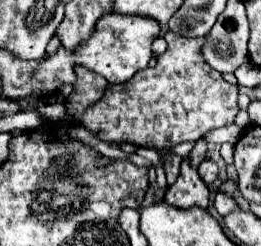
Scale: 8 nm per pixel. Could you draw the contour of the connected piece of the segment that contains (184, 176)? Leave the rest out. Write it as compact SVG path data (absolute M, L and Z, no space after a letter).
M190 157L182 159L180 165L180 175L176 179L174 185L168 187L166 191L166 201L174 207L190 207L190 205L198 205L198 207L208 207L208 187L206 183L200 179L198 171L190 165Z

